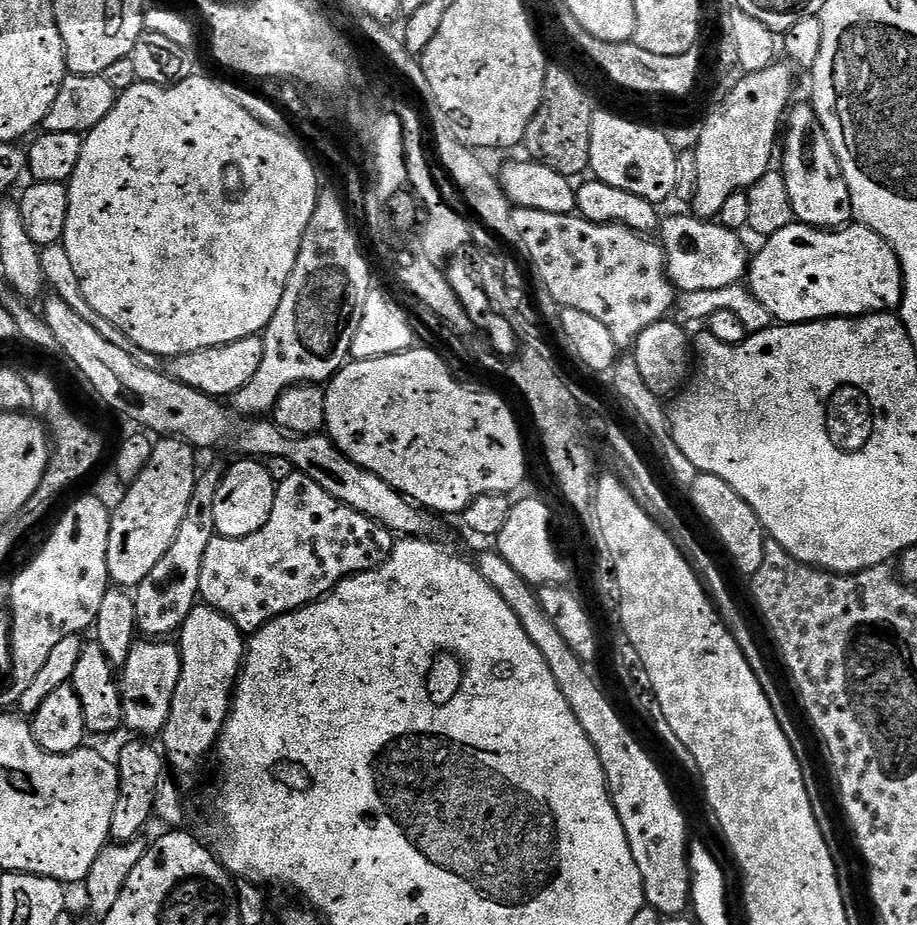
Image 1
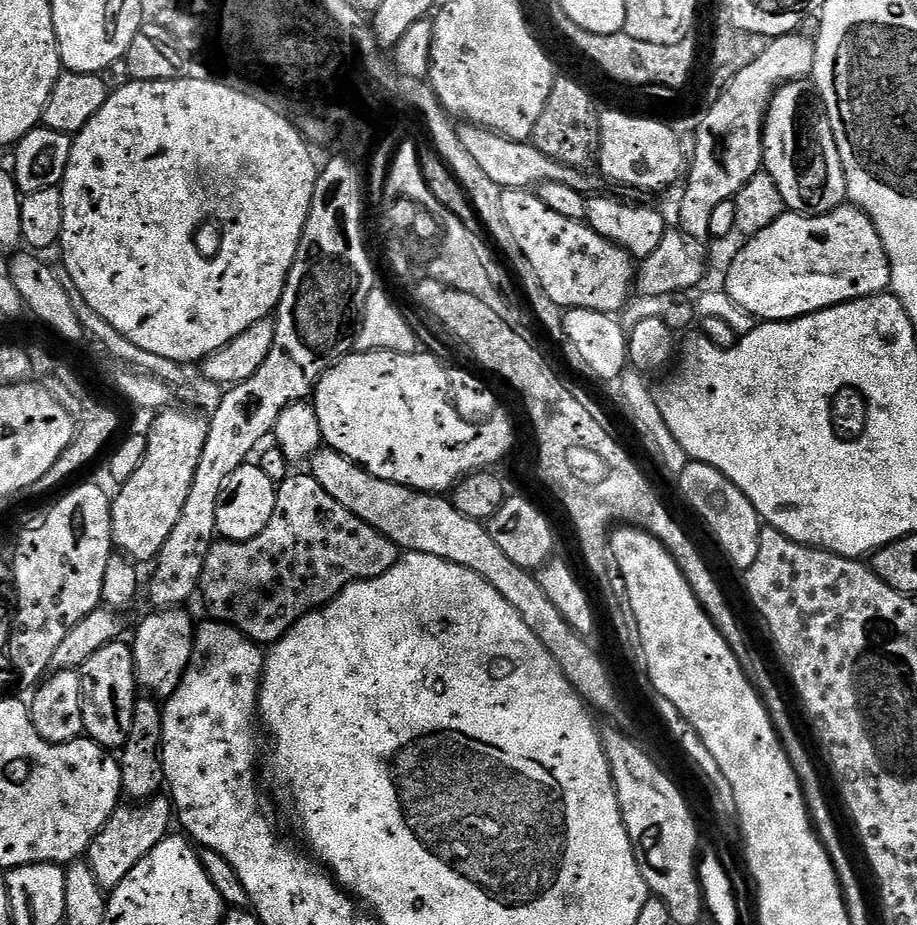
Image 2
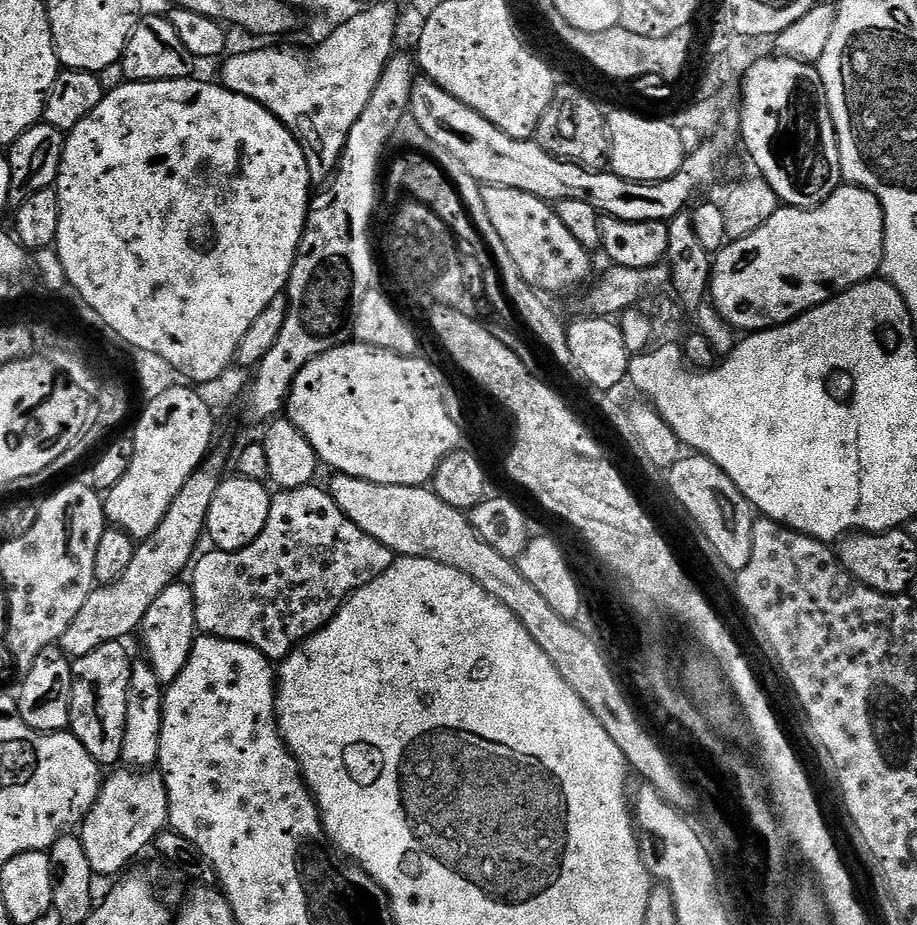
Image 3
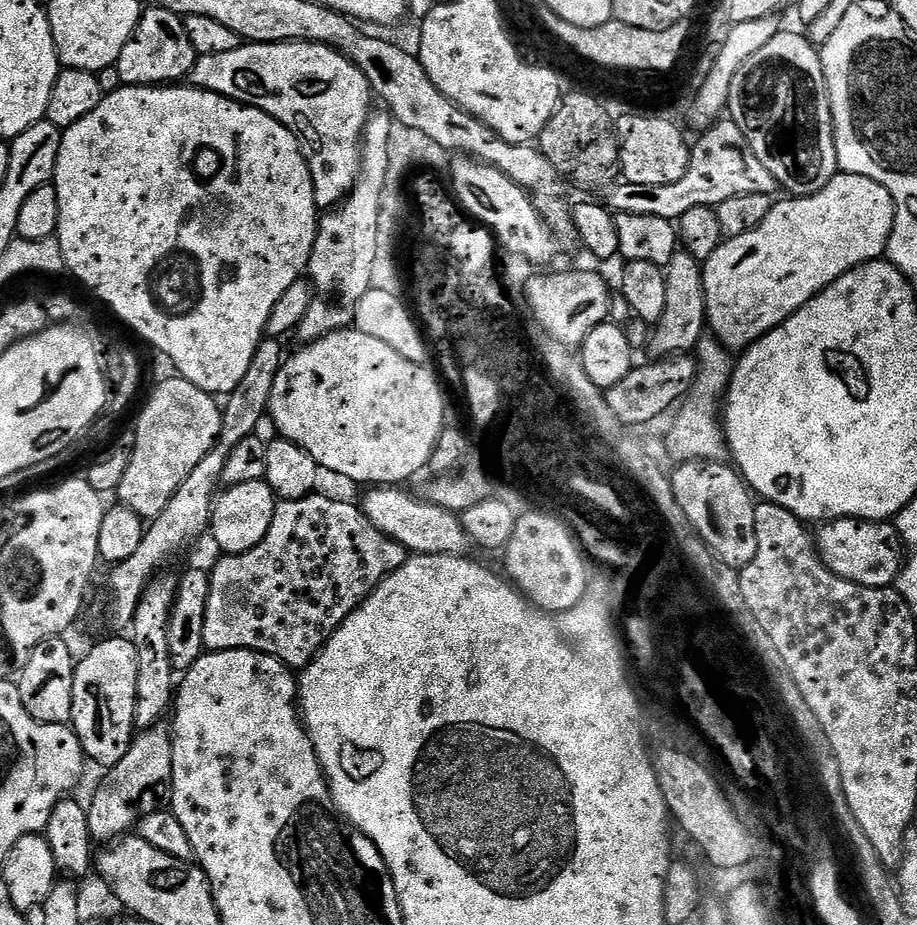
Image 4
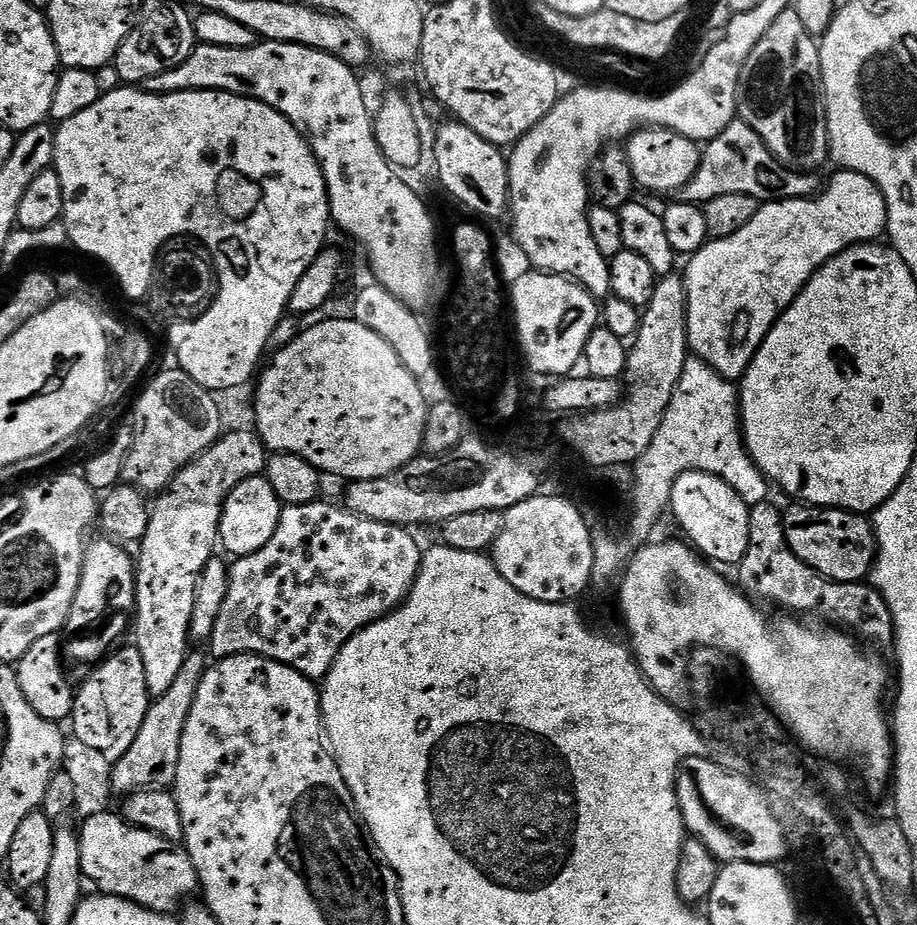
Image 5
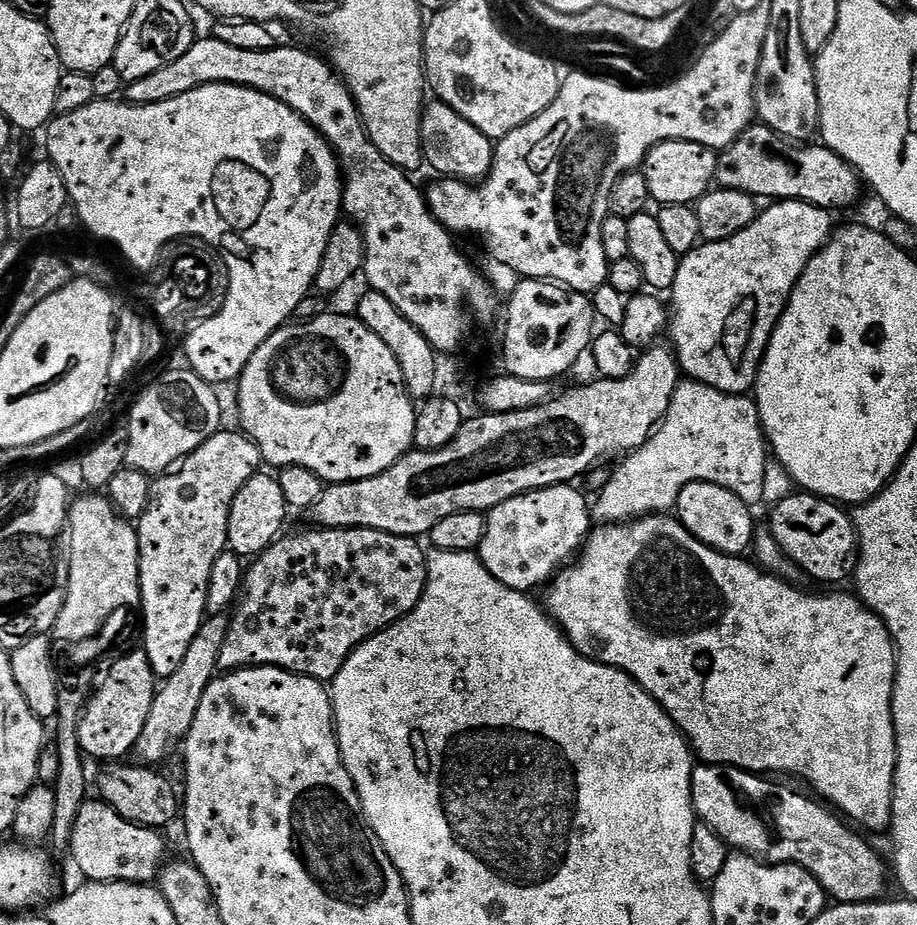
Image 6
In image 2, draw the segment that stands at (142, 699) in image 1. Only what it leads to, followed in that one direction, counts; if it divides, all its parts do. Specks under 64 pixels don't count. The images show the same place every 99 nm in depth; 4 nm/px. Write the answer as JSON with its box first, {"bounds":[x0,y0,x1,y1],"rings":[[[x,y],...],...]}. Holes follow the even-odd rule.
{"bounds":[130,610,194,697],"rings":[[[156,610],[136,628],[136,637],[130,640],[132,661],[136,667],[136,683],[153,697],[172,697],[182,682],[192,657],[194,623],[184,610]]]}

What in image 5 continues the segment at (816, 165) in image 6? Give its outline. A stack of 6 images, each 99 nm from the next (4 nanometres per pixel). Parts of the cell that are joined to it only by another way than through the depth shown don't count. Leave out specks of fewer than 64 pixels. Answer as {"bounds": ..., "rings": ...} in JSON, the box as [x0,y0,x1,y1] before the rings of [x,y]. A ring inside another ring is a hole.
{"bounds":[679,118,822,206],"rings":[[[739,118],[732,121],[722,134],[715,136],[713,140],[707,141],[703,145],[700,154],[700,165],[685,188],[681,188],[679,199],[687,200],[690,204],[701,206],[714,198],[722,198],[722,194],[750,194],[750,198],[761,202],[771,202],[774,200],[802,200],[811,198],[821,191],[822,184],[816,181],[815,175],[806,172],[795,172],[794,169],[786,167],[762,142],[762,138],[753,130],[749,124]]]}

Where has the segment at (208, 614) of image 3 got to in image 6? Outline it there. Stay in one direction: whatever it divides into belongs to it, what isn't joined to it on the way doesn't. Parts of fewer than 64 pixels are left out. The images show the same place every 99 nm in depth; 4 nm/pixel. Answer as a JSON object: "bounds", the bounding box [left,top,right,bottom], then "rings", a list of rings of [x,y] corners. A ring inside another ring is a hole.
{"bounds":[218,526,428,682],"rings":[[[319,526],[311,529],[313,532],[296,532],[293,536],[284,534],[277,539],[276,543],[272,544],[267,550],[261,552],[259,556],[255,557],[251,561],[250,567],[247,569],[244,582],[242,585],[242,595],[239,597],[238,603],[235,605],[234,611],[231,613],[228,622],[228,633],[226,634],[226,642],[222,642],[222,654],[218,654],[218,662],[220,668],[224,672],[234,672],[238,668],[281,668],[287,672],[296,672],[299,676],[309,676],[315,680],[321,682],[331,682],[334,677],[338,674],[338,670],[342,670],[342,666],[346,662],[346,658],[351,652],[353,652],[359,644],[365,644],[374,634],[378,634],[382,630],[386,630],[394,622],[401,620],[406,614],[410,614],[416,608],[420,606],[420,599],[424,593],[424,587],[428,581],[428,558],[425,549],[420,549],[421,541],[419,539],[410,536],[395,536],[389,532],[383,532],[382,530],[370,530],[369,528],[322,528]]]}

